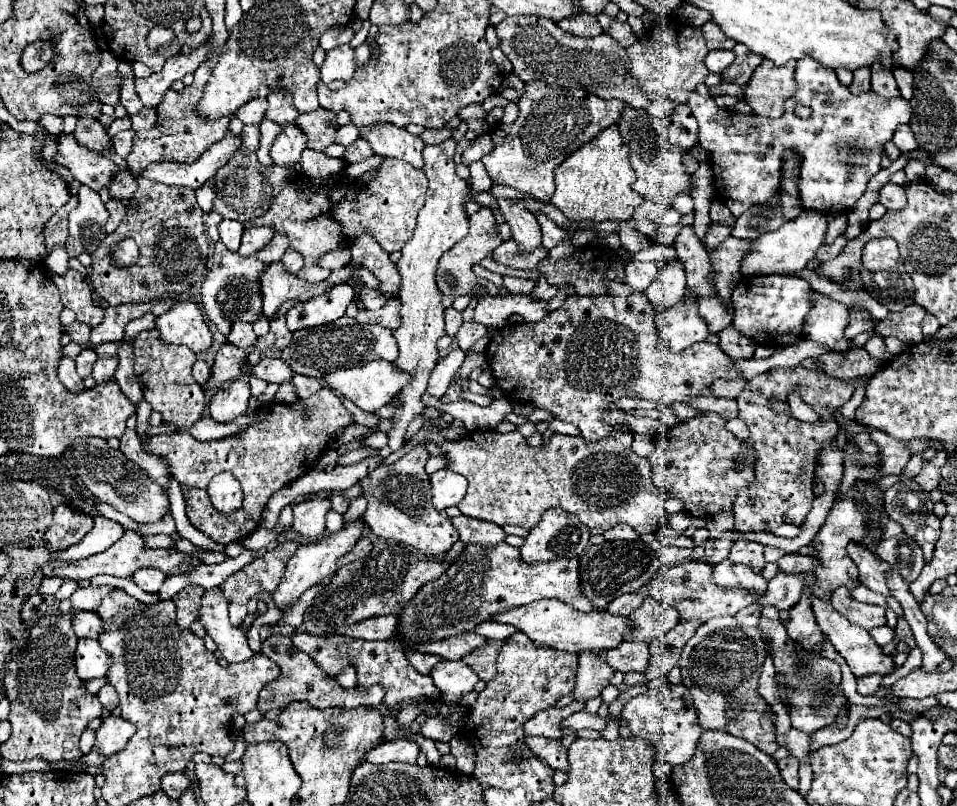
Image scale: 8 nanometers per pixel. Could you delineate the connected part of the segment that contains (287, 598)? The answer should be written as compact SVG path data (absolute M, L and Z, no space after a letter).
M356 521L356 523L340 529L338 533L334 533L330 537L324 537L322 541L316 541L316 543L310 543L310 545L300 545L298 547L298 551L294 553L294 557L290 557L290 561L288 561L286 573L284 573L282 581L278 583L278 589L272 593L274 605L278 607L278 611L282 615L286 613L288 605L294 605L306 589L310 589L312 585L316 585L318 581L322 581L324 577L336 573L336 559L342 557L344 553L348 553L354 547L354 543L358 541L358 537L362 533L362 527L364 527L364 523L362 521Z

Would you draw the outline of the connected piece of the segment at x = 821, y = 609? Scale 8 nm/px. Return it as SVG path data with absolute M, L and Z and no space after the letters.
M812 597L812 609L814 609L814 615L816 615L816 621L818 621L818 627L822 629L822 633L832 641L832 645L836 647L836 651L846 659L850 671L856 675L856 677L864 677L864 675L872 675L872 673L880 673L880 675L886 675L894 669L894 659L892 655L884 655L882 649L874 643L874 639L868 635L866 629L860 629L860 627L854 627L852 623L848 623L844 617L840 617L832 605L828 601L822 601L820 597Z

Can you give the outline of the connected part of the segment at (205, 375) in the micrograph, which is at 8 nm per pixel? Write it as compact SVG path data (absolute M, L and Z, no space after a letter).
M196 361L194 369L192 369L192 375L198 381L198 385L204 385L204 389L206 389L206 383L210 379L210 367L206 365L206 361Z

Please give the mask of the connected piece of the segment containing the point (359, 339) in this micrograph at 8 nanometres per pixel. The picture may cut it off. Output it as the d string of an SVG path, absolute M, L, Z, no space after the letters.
M344 315L338 321L332 321L328 325L294 331L292 343L282 351L282 359L292 367L294 373L322 379L334 369L364 365L374 359L396 361L398 347L396 347L396 341L394 341L394 335L390 329L380 327L380 325L362 325L360 327L360 325L356 325L356 319Z

